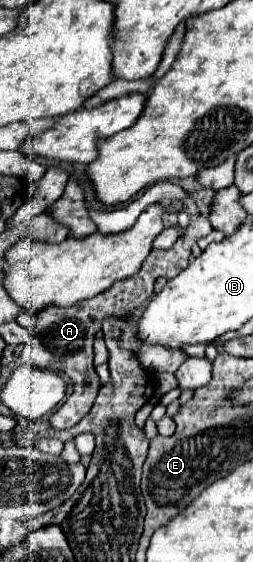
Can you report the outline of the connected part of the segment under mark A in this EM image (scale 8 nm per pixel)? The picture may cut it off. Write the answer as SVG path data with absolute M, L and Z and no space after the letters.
M198 214L196 216L196 224L190 224L186 230L184 238L178 238L178 242L170 248L170 250L152 250L148 254L148 260L144 260L140 272L136 272L136 276L130 276L128 280L120 280L116 284L112 284L112 288L108 288L108 292L100 292L100 296L82 300L80 304L72 306L72 308L46 308L38 314L36 320L36 328L32 332L32 336L52 354L48 358L38 356L36 360L32 360L34 366L46 368L46 370L54 370L54 372L62 372L66 374L72 382L74 382L74 392L70 396L70 400L66 400L56 414L52 414L50 418L50 426L54 430L66 430L76 426L92 408L94 400L96 400L96 392L100 390L102 382L94 370L94 350L92 350L92 340L94 334L102 328L102 320L108 316L126 316L132 314L140 304L146 302L146 296L152 296L154 290L154 282L158 276L164 278L174 278L178 276L186 266L188 266L188 258L190 258L190 248L206 234L212 232L210 222L206 220L206 216Z

